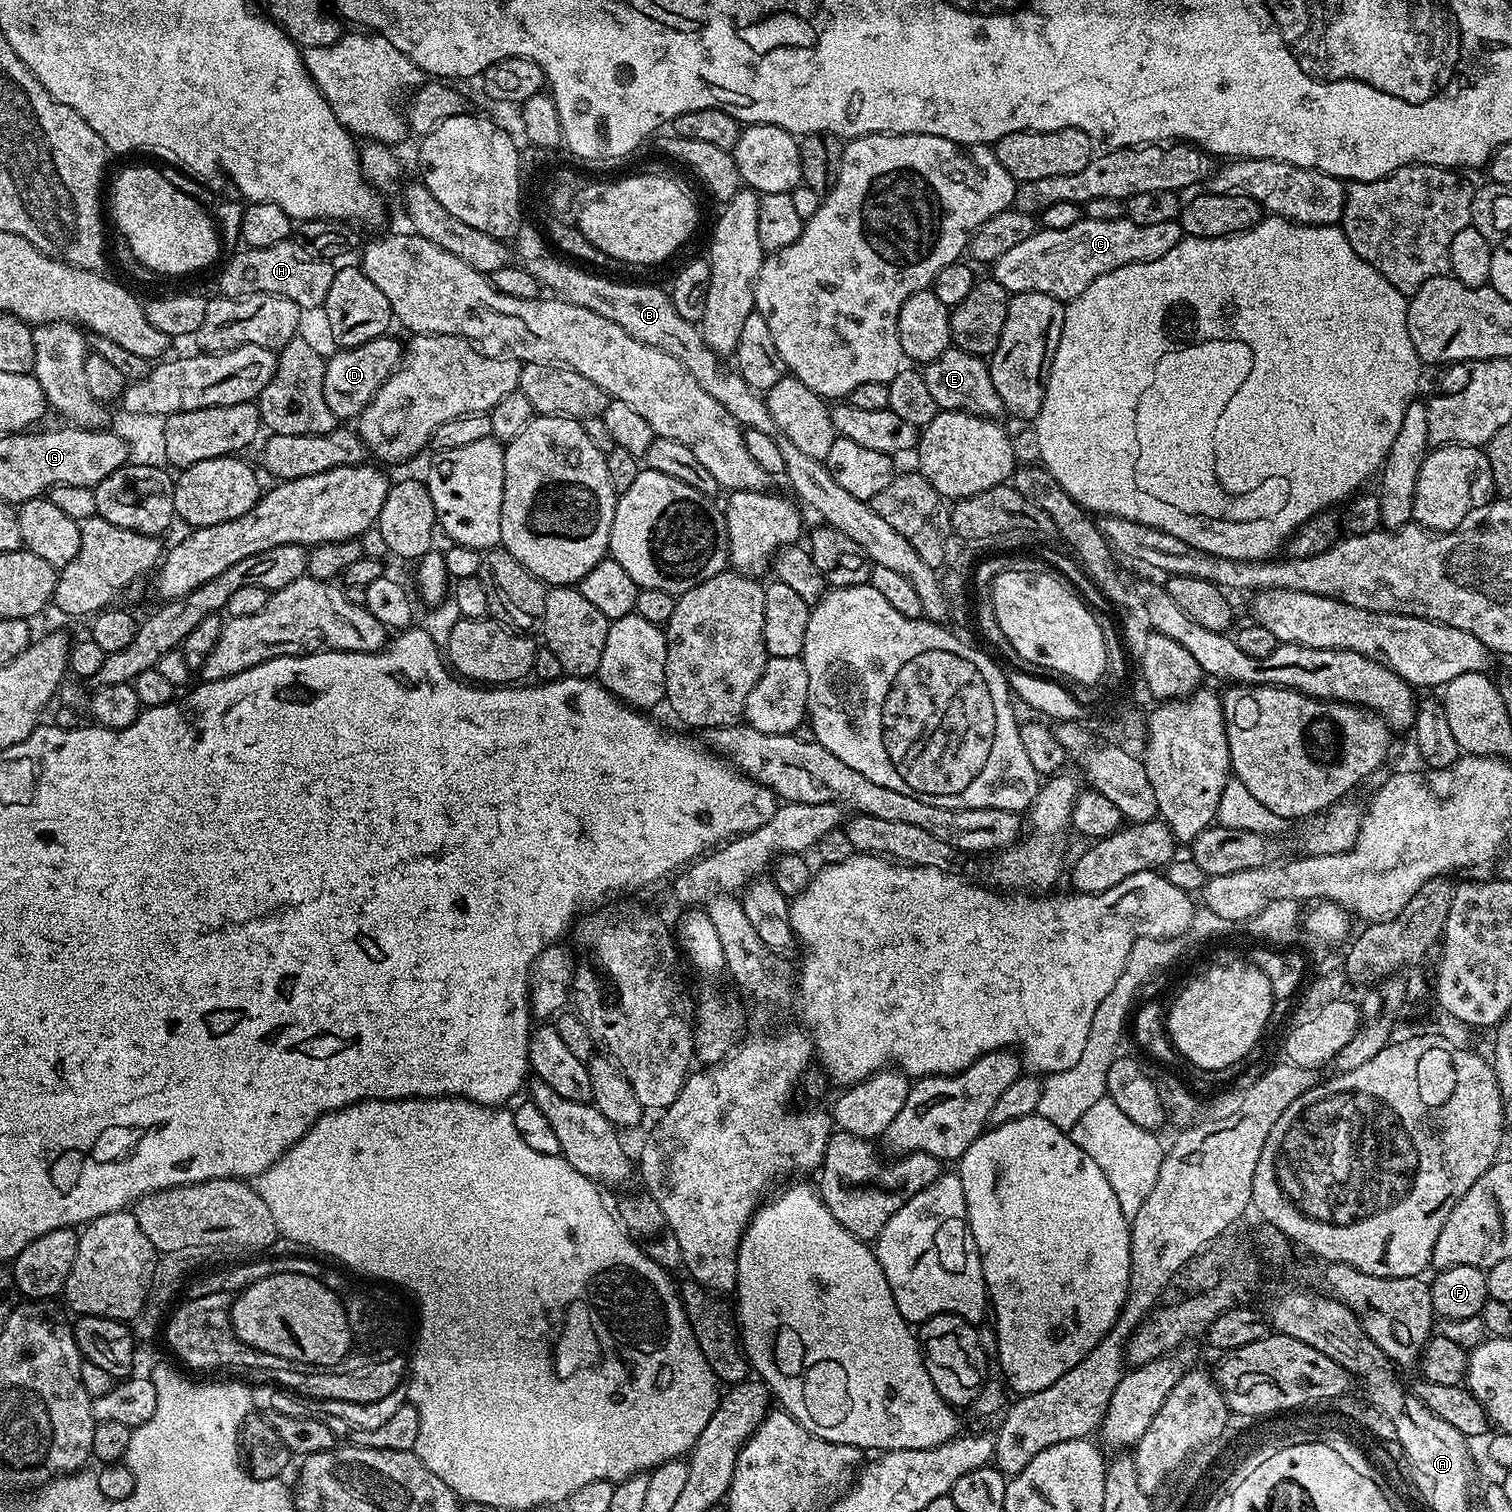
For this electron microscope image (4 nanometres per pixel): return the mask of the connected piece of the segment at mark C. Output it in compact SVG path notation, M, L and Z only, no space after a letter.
M1082 218L1066 230L1037 230L1019 246L1006 250L1002 258L991 265L991 279L997 280L1010 294L1037 292L1050 294L1055 300L1067 302L1078 298L1094 278L1118 270L1118 266L1154 262L1162 254L1170 254L1182 238L1179 220L1158 222L1154 226L1138 226L1133 220L1094 222Z

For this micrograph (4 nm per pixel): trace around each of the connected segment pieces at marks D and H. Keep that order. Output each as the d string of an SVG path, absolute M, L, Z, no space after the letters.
M385 334L370 342L362 342L362 346L341 348L333 353L332 357L327 357L324 365L322 394L326 394L326 406L330 406L330 414L334 414L337 421L352 422L374 398L374 394L378 394L388 377L399 368L402 344L399 344L392 334Z
M291 239L278 242L274 246L265 248L241 247L241 252L236 252L224 264L224 269L220 272L220 292L225 296L233 298L237 296L253 296L254 294L266 294L267 296L281 296L290 298L290 302L297 304L301 310L308 308L319 309L323 305L326 294L330 294L330 282L334 282L336 268L333 261L319 260L306 250L302 250Z

